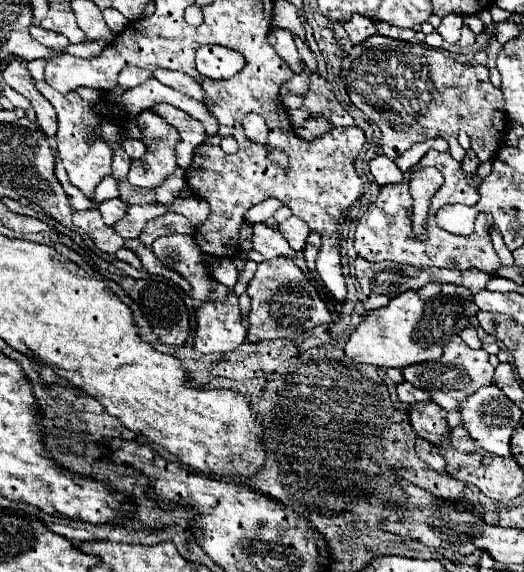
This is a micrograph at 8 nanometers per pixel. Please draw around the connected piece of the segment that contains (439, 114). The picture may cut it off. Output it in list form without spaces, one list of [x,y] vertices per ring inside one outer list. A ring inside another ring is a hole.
[[[373,34],[365,42],[355,44],[351,54],[343,58],[341,78],[345,80],[351,104],[357,106],[373,124],[379,126],[383,154],[391,160],[397,160],[397,156],[401,156],[409,146],[429,138],[445,138],[451,142],[457,138],[459,130],[467,132],[467,136],[471,138],[471,148],[475,150],[481,162],[487,162],[497,156],[499,148],[505,144],[505,100],[501,90],[489,82],[489,70],[481,64],[463,66],[441,50]],[[377,86],[389,86],[389,94],[385,94],[385,100],[373,100],[375,104],[371,104],[371,90],[377,94]]]

